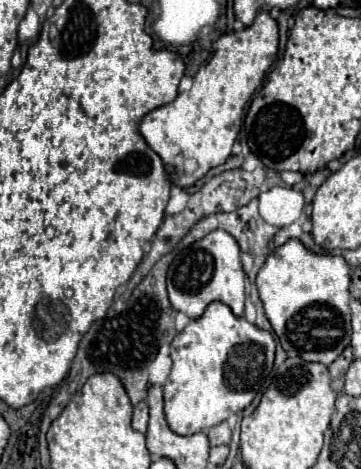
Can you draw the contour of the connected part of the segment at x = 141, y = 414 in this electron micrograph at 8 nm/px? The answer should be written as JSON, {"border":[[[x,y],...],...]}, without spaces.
{"border":[[[142,400],[136,408],[134,408],[134,416],[132,416],[132,428],[138,432],[146,432],[148,426],[148,404]]]}

